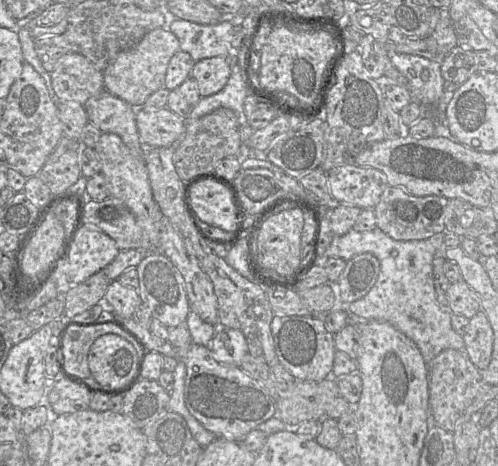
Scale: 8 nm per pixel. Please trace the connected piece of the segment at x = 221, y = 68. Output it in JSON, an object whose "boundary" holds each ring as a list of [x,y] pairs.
{"boundary":[[[212,57],[196,61],[191,76],[197,82],[201,97],[221,91],[231,76],[231,65],[225,57]]]}

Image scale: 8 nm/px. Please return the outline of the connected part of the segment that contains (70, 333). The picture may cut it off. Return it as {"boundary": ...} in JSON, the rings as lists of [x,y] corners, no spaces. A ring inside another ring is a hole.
{"boundary":[[[106,323],[88,327],[72,326],[67,330],[65,338],[63,340],[63,355],[65,369],[71,374],[92,381],[92,379],[90,379],[92,376],[88,365],[89,350],[94,341],[98,337],[105,334],[114,334],[118,336],[120,334],[122,335],[122,337],[124,337],[124,339],[127,339],[129,342],[133,342],[137,345],[136,341],[131,337],[131,335],[128,332],[126,332],[125,330],[123,330],[115,324]]]}

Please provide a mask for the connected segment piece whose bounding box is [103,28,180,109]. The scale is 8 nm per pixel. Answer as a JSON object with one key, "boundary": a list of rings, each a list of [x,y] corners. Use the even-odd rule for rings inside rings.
{"boundary":[[[167,28],[148,32],[133,48],[119,55],[103,70],[105,89],[135,109],[143,107],[151,94],[164,87],[169,62],[179,50],[179,39]]]}

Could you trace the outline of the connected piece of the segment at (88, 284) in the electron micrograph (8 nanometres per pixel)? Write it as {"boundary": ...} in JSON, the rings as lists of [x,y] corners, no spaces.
{"boundary":[[[103,270],[81,283],[71,283],[71,288],[65,293],[63,316],[72,319],[103,301],[109,284]]]}

